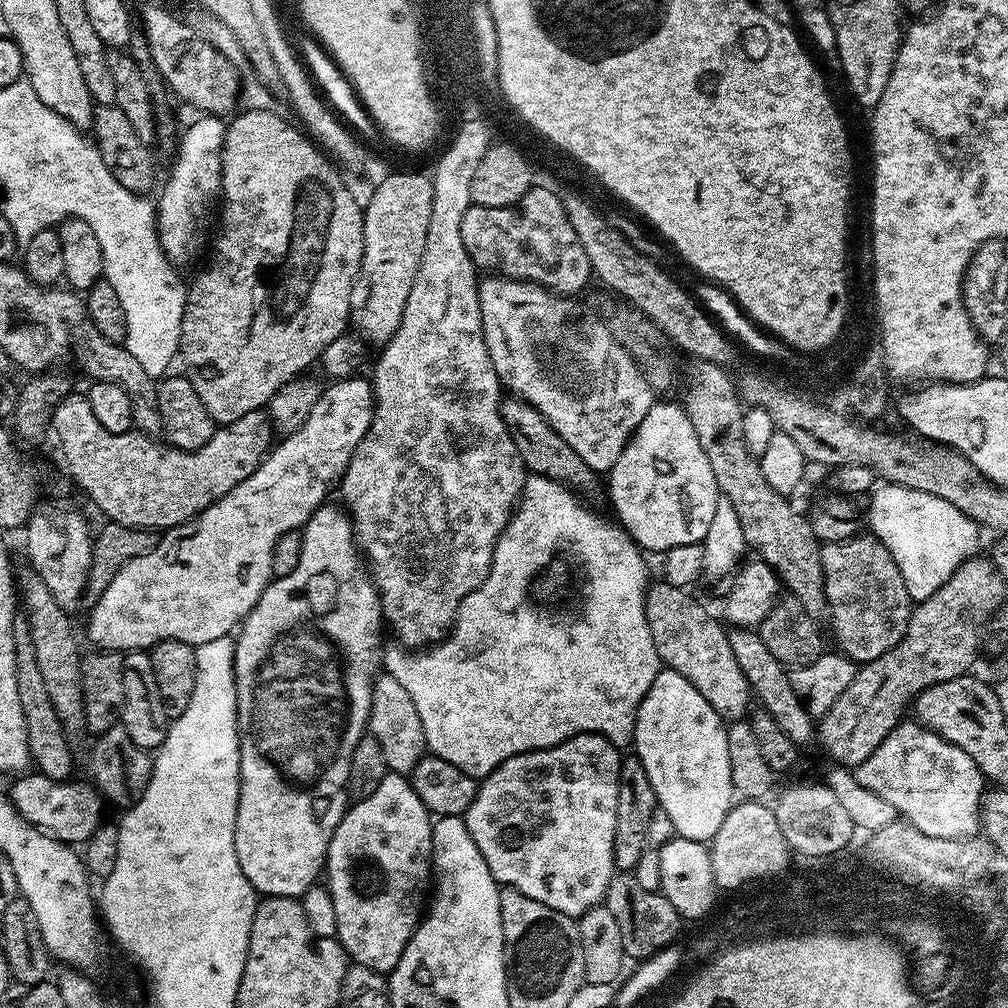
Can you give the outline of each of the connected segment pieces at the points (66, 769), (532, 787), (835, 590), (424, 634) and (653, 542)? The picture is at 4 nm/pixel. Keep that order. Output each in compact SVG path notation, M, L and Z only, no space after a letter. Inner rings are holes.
M17 614L12 623L12 633L16 639L16 677L18 678L18 702L22 702L28 755L38 771L51 780L68 780L72 772L72 748L68 735L64 733L64 723L58 718L46 691L46 682L42 679L42 670L38 667L38 658L34 655L34 642L28 620Z
M579 732L560 744L549 748L534 748L531 752L514 754L514 758L506 758L490 775L479 781L474 802L470 802L468 811L464 813L464 821L470 830L470 838L474 838L474 846L482 850L482 858L486 858L486 866L490 866L490 874L497 885L507 886L526 894L526 898L534 898L534 902L542 902L542 906L550 906L550 910L558 910L567 916L578 918L586 910L597 907L607 897L608 887L618 869L614 858L614 838L618 822L618 786L620 785L621 749L615 748L605 736L598 732Z
M857 534L848 540L825 543L821 547L820 557L830 625L832 624L832 632L836 635L835 647L849 660L863 662L878 658L886 654L886 650L898 646L898 642L906 634L914 602L908 597L902 570L898 570L898 562L890 558L890 550L886 550L886 546L882 546L882 542L871 534Z
M460 148L456 156L448 156L441 164L438 160L434 164L436 176L432 181L432 209L430 210L430 230L426 234L426 250L422 254L422 263L418 274L414 278L414 286L410 290L410 298L406 298L406 310L398 330L383 345L380 361L376 364L376 377L371 377L374 407L370 430L358 442L354 454L344 471L344 478L338 485L338 493L344 501L351 521L352 532L356 536L356 543L370 569L372 581L376 583L376 593L380 596L380 609L384 611L385 625L396 636L400 636L399 643L404 646L431 646L444 639L456 622L456 614L460 604L487 578L490 562L494 558L496 540L502 530L508 525L508 519L520 499L520 491L524 489L526 469L514 442L510 442L510 434L500 417L500 401L502 399L502 385L494 366L490 362L490 354L486 350L486 342L482 334L482 314L480 313L480 293L478 291L478 269L472 263L470 254L462 242L462 218L466 218L466 210L472 207L470 198L470 182L474 178L472 171L472 156L480 152L480 148Z
M654 402L650 410L646 410L646 418L642 418L640 425L632 431L622 454L618 454L618 462L614 462L614 466L606 473L606 492L607 488L620 527L630 533L641 549L657 554L668 552L674 546L704 541L721 496L714 470L710 470L710 462L702 450L702 442L698 442L698 434L694 434L688 412L679 403Z

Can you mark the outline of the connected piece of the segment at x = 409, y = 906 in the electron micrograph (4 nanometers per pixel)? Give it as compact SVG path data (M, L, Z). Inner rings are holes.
M388 772L382 778L378 788L368 798L355 801L348 811L345 812L342 822L338 822L328 847L328 859L326 861L326 880L328 876L328 881L326 881L326 887L334 898L334 914L338 917L338 930L336 931L335 939L339 940L344 951L348 953L348 959L352 964L361 964L370 970L385 974L391 973L392 969L398 966L398 958L402 958L402 950L406 950L416 925L422 919L422 909L425 907L426 897L430 892L430 877L433 875L432 821L433 817L426 810L422 798L418 798L418 794L412 788L411 779L399 772Z

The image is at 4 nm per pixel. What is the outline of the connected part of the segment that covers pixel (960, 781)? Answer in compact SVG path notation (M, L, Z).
M901 722L896 725L895 730L888 735L854 770L858 782L866 786L866 790L874 790L874 794L886 798L890 806L894 806L897 813L909 824L912 824L922 834L944 839L966 839L968 836L975 836L982 828L982 801L986 795L986 777L979 766L958 746L943 740L936 732L930 731L919 722Z

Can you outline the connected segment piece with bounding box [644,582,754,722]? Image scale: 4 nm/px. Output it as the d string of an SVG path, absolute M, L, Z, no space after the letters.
M663 582L649 583L644 605L650 638L654 638L654 650L658 650L661 665L673 668L691 682L694 690L714 706L721 720L745 719L750 712L748 703L753 703L754 697L746 682L746 674L742 674L742 666L738 666L738 658L734 658L734 650L730 650L725 625L719 619L716 621L690 593L688 588Z

